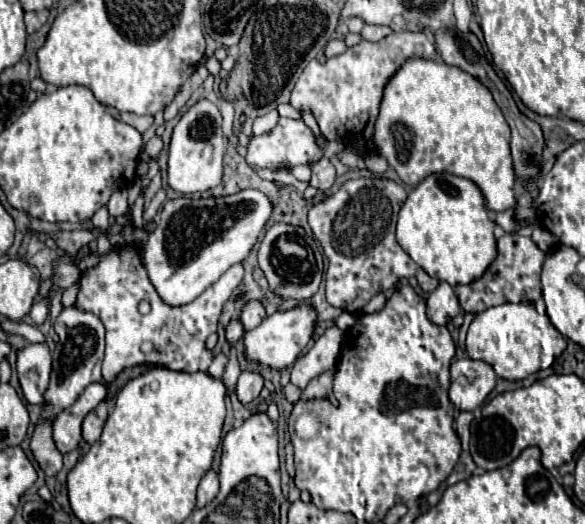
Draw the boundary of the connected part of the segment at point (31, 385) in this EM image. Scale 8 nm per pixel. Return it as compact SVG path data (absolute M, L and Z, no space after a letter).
M27 344L19 350L16 369L25 400L29 404L43 404L51 378L51 354L47 344Z

